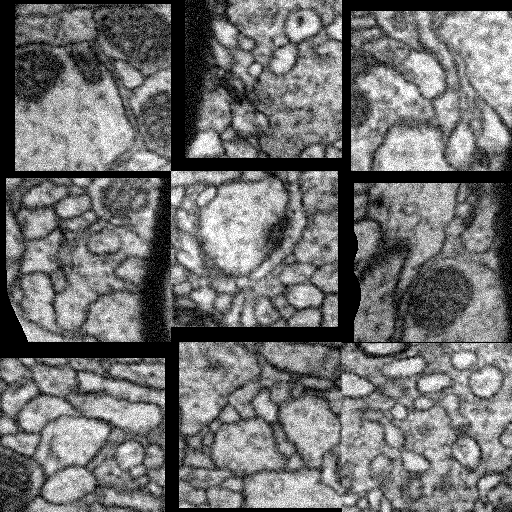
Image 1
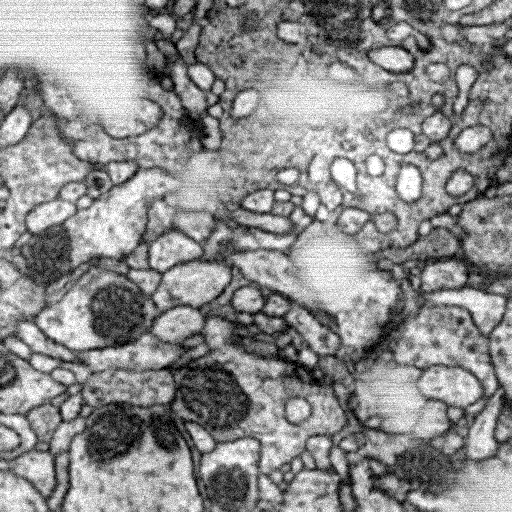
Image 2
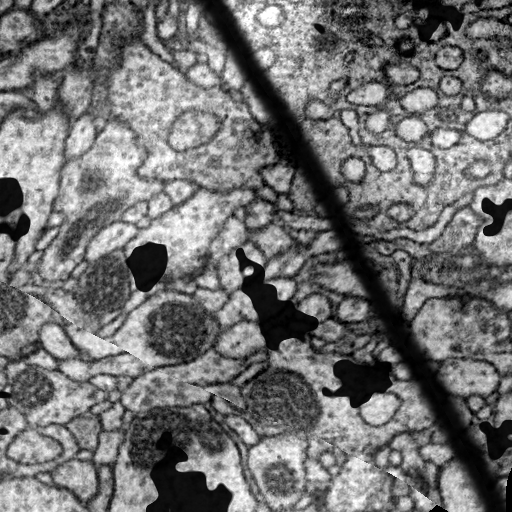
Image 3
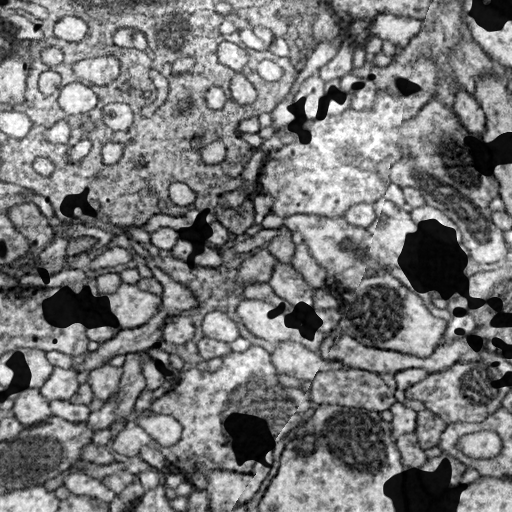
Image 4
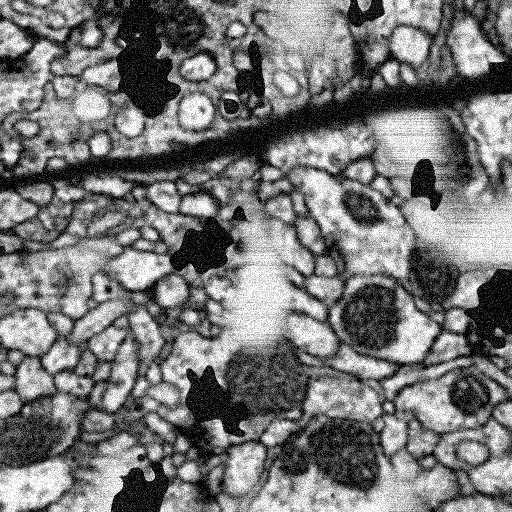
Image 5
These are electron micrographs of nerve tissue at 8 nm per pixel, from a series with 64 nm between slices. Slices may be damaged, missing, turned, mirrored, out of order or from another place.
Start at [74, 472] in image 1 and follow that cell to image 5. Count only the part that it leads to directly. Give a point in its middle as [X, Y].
[305, 334]

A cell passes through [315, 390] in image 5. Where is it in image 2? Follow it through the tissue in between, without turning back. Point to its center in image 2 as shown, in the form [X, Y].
[152, 387]

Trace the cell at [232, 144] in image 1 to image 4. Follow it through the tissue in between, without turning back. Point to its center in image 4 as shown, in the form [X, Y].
[282, 245]

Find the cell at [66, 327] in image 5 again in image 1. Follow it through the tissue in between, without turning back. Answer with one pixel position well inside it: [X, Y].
[294, 274]

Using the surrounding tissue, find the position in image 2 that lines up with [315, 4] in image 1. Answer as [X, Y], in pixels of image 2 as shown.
[278, 52]

